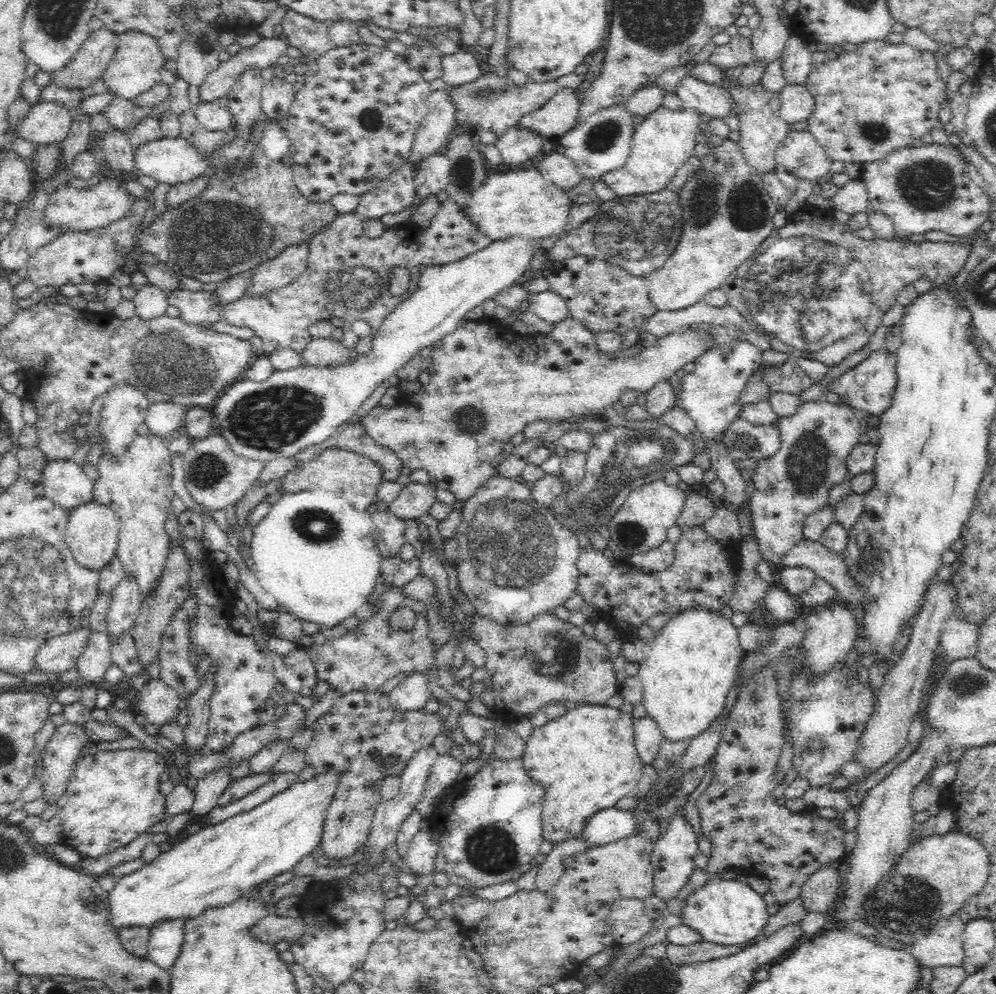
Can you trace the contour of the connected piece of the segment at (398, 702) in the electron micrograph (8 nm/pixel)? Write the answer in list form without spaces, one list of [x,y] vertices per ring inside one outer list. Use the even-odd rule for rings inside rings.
[[[413,673],[404,677],[388,694],[390,705],[401,712],[421,710],[431,699],[427,673]]]

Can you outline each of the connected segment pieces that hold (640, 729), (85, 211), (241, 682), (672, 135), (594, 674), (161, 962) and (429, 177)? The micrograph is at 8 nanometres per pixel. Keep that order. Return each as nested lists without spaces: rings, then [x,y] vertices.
[[[649,716],[633,720],[634,742],[642,764],[652,764],[654,757],[665,740],[660,727]]]
[[[106,177],[87,189],[74,188],[67,183],[50,194],[46,210],[42,212],[42,219],[53,230],[64,230],[65,233],[85,232],[111,226],[112,222],[126,216],[132,204],[134,196],[130,195],[128,190],[122,187],[121,180],[116,178]]]
[[[212,563],[211,571],[211,576],[192,582],[200,584],[198,594],[193,589],[194,586],[188,590],[188,597],[196,599],[194,620],[188,622],[188,637],[189,646],[195,647],[198,654],[208,654],[212,665],[216,665],[214,690],[208,702],[210,717],[205,745],[212,750],[221,751],[230,746],[239,734],[256,727],[263,704],[278,682],[287,688],[297,688],[301,696],[311,696],[318,678],[314,663],[305,648],[296,645],[288,654],[280,655],[268,648],[260,649],[252,634],[239,635],[232,630],[228,619],[234,608],[232,592],[221,579],[220,567]]]
[[[658,107],[653,113],[635,126],[630,154],[627,154],[624,166],[603,174],[601,179],[616,193],[617,197],[652,194],[666,188],[676,171],[694,156],[696,134],[703,128],[700,114],[692,109],[674,111]]]
[[[554,612],[538,615],[526,624],[501,625],[490,617],[477,616],[470,628],[472,639],[487,653],[485,667],[491,674],[491,683],[496,704],[496,720],[502,720],[506,726],[523,718],[534,715],[541,706],[552,701],[562,701],[572,708],[580,705],[602,705],[618,692],[618,679],[614,673],[613,659],[603,642],[583,633],[582,626],[577,627],[569,621],[559,619]]]
[[[182,919],[160,922],[150,929],[147,958],[166,971],[172,969],[182,951],[184,936]]]
[[[444,150],[417,163],[414,180],[416,195],[420,200],[446,190],[451,170],[452,163]]]

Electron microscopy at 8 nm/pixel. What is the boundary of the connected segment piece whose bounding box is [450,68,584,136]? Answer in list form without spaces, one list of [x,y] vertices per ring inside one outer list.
[[[486,68],[485,73],[480,75],[474,82],[462,86],[454,86],[450,90],[450,101],[455,108],[455,126],[458,130],[466,130],[475,133],[476,130],[489,130],[496,135],[506,132],[507,128],[514,126],[529,112],[544,107],[544,104],[554,98],[558,90],[570,90],[577,92],[578,87],[584,80],[583,76],[565,74],[559,79],[550,82],[528,82],[522,86],[515,86],[510,78],[498,77],[496,73]]]

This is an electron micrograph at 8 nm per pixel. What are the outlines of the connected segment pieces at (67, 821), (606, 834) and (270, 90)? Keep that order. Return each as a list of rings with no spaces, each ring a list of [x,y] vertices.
[[[145,747],[134,749],[124,748],[116,751],[96,749],[96,752],[82,756],[82,758],[78,756],[75,760],[75,767],[68,782],[68,786],[66,790],[64,790],[64,794],[57,800],[57,815],[62,819],[62,843],[76,850],[76,852],[79,852],[83,858],[98,858],[99,856],[102,856],[102,854],[110,854],[110,852],[114,852],[116,848],[126,846],[129,842],[132,842],[134,838],[138,838],[140,834],[148,832],[148,830],[150,830],[152,826],[156,826],[158,822],[171,819],[171,817],[168,816],[168,813],[166,813],[166,795],[160,791],[160,776],[167,770],[167,765],[169,763],[168,759],[169,758],[161,750],[151,751]]]
[[[608,807],[585,818],[579,838],[588,846],[597,847],[637,833],[638,829],[632,810]]]
[[[274,77],[261,91],[261,109],[264,116],[279,121],[286,118],[295,93],[285,79]]]

